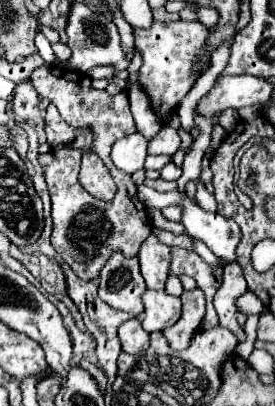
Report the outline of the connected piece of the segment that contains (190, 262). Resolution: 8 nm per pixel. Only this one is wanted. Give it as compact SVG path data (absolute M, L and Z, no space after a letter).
M171 248L173 262L171 262L171 274L187 274L197 282L197 288L203 291L207 298L207 314L203 318L201 330L215 328L219 324L217 312L213 306L213 298L222 283L223 268L210 266L195 252L183 248Z

